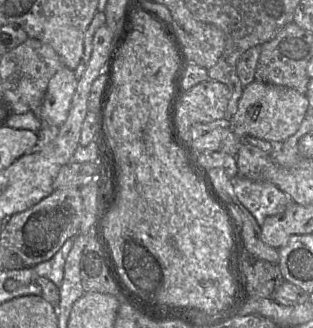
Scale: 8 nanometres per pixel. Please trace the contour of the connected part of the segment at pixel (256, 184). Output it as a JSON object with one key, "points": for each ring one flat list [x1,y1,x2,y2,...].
{"points":[[239,176,232,180,238,199,260,226,268,216,285,211,292,201,286,193,269,181,255,181]]}

